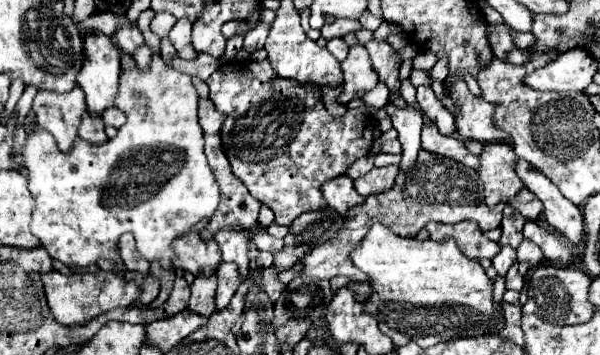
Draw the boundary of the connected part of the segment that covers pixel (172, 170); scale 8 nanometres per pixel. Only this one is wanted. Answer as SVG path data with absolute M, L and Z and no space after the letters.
M151 53L151 65L147 71L141 71L135 65L121 73L113 105L127 115L127 123L113 139L91 145L77 137L71 149L63 153L45 129L29 131L21 149L21 167L27 171L29 191L37 203L31 233L39 237L41 245L53 259L73 265L77 271L87 269L99 259L117 261L119 237L123 233L133 233L139 253L149 263L157 259L163 267L171 267L173 239L187 233L197 221L209 219L219 205L219 185L203 153L203 131L197 119L197 101L199 97L191 77L171 69L159 53Z

